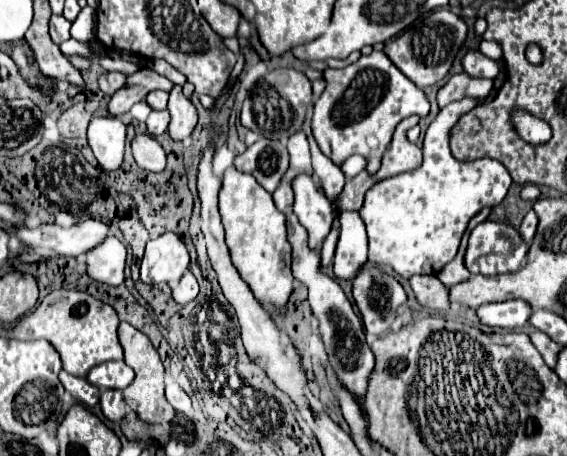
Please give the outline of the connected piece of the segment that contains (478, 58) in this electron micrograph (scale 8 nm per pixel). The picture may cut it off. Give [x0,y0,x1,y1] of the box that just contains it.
[462,49,500,80]

